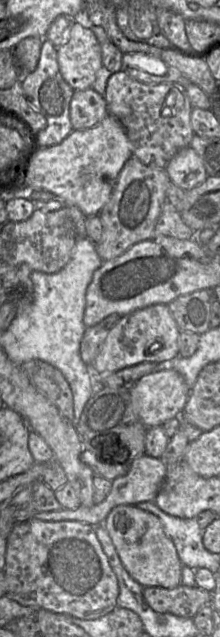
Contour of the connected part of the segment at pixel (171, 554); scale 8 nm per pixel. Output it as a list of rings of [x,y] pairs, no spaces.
[[[119,505],[110,511],[103,526],[108,531],[123,566],[143,587],[172,589],[181,584],[182,563],[173,541],[165,533],[161,520],[156,515],[135,505]]]

